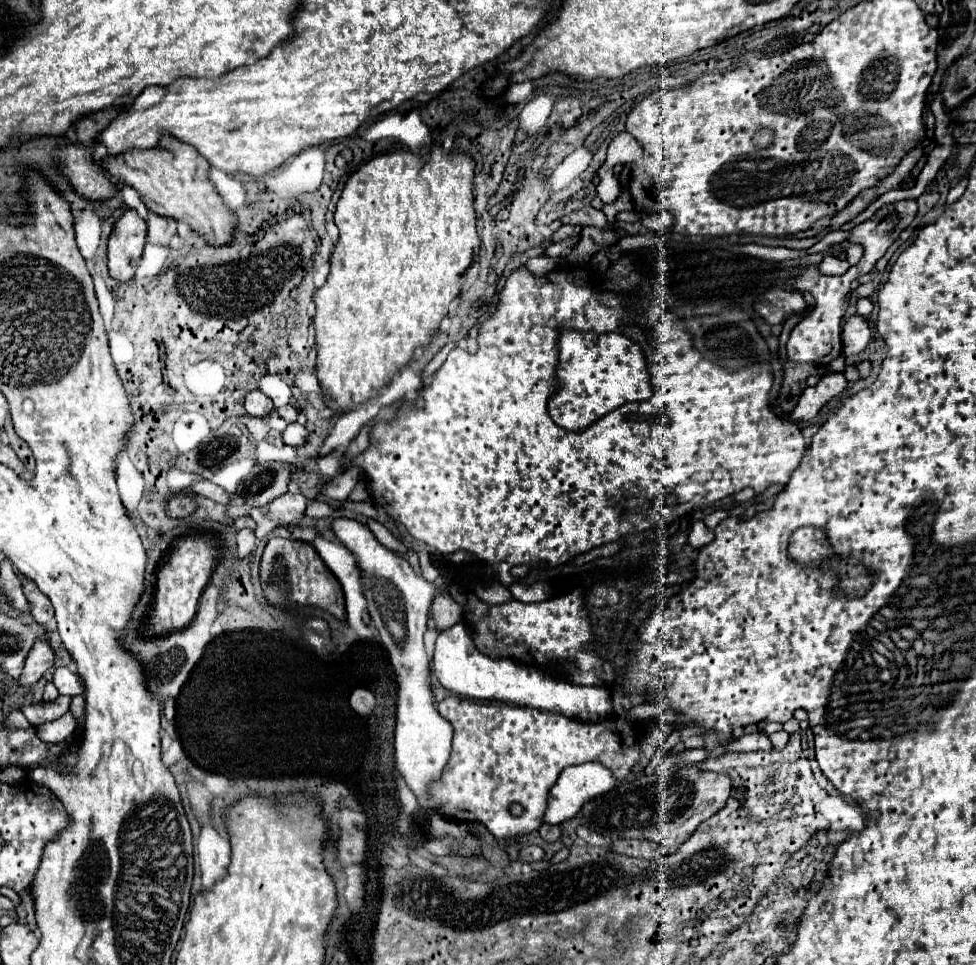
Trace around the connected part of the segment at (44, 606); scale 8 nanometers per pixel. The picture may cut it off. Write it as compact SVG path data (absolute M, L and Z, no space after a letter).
M29 578L23 580L23 592L25 592L25 598L31 606L31 614L37 620L37 624L41 624L41 626L49 624L49 620L53 618L53 606L51 606L49 598L43 592L39 592L39 588Z

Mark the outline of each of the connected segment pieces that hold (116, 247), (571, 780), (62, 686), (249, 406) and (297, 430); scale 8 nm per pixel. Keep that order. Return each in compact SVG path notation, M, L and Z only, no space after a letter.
M125 210L109 236L109 274L119 282L135 276L147 238L147 224L135 210Z
M587 762L587 764L565 768L559 774L559 780L555 782L555 786L549 790L549 800L547 800L547 810L543 814L543 822L555 826L555 824L563 824L565 820L571 820L585 802L609 792L613 786L615 786L613 774L599 762Z
M55 670L55 674L53 674L53 684L57 686L59 694L65 694L65 696L79 696L79 694L83 694L83 690L85 690L79 676L61 674L61 670Z
M253 390L253 392L249 392L249 394L245 396L245 410L247 410L249 416L261 418L261 416L265 416L265 414L269 414L269 412L273 410L273 402L271 402L271 398L265 396L263 392Z
M297 422L289 424L283 432L283 442L289 446L301 446L301 444L305 444L305 440L307 440L307 428Z

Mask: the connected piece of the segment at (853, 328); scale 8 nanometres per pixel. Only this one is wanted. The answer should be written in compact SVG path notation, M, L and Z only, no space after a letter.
M855 314L845 322L841 336L843 336L843 356L859 354L867 348L871 340L871 328L865 318Z

